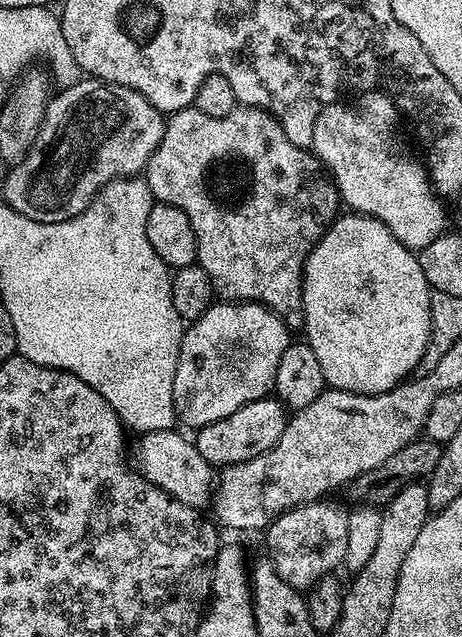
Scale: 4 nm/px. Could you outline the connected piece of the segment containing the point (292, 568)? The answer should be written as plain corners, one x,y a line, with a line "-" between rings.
320,498
312,500
309,504
299,504
289,511
276,516
265,529
267,535
267,552
272,566
277,570
277,574
298,590
310,590
320,583
335,567
344,563
346,547
348,545
349,522
348,513
342,512
335,504
330,504
330,499

